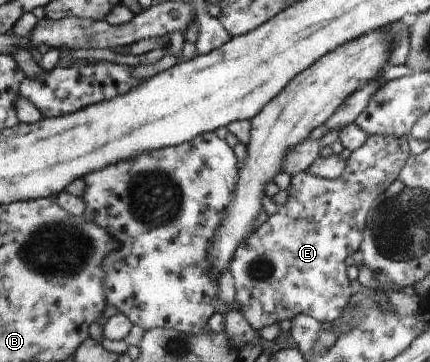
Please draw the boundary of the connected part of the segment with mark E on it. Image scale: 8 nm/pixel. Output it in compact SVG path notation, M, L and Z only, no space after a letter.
M371 135L347 158L347 166L339 178L327 180L307 171L291 177L285 204L279 205L275 214L269 215L255 232L239 244L228 266L235 281L235 302L251 328L261 330L275 322L293 320L297 315L311 316L322 325L341 318L354 293L345 273L348 267L345 258L359 250L363 240L361 230L373 200L391 186L410 154L407 137Z

